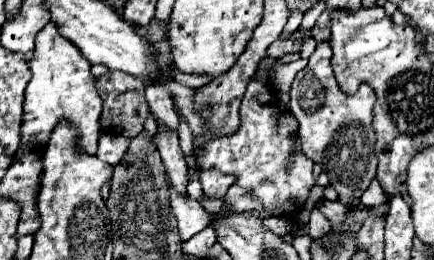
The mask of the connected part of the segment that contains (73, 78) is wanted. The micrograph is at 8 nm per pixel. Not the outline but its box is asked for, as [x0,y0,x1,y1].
[20,22,102,154]

